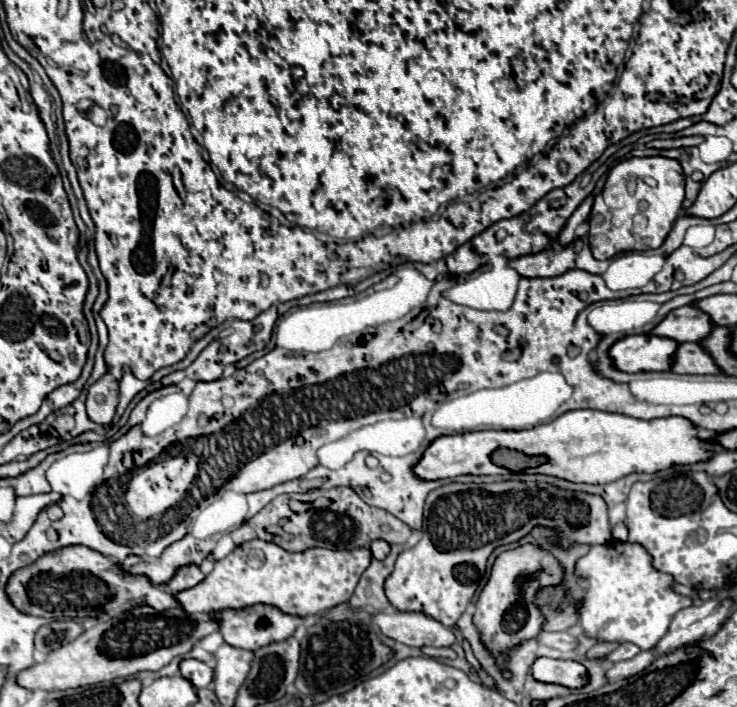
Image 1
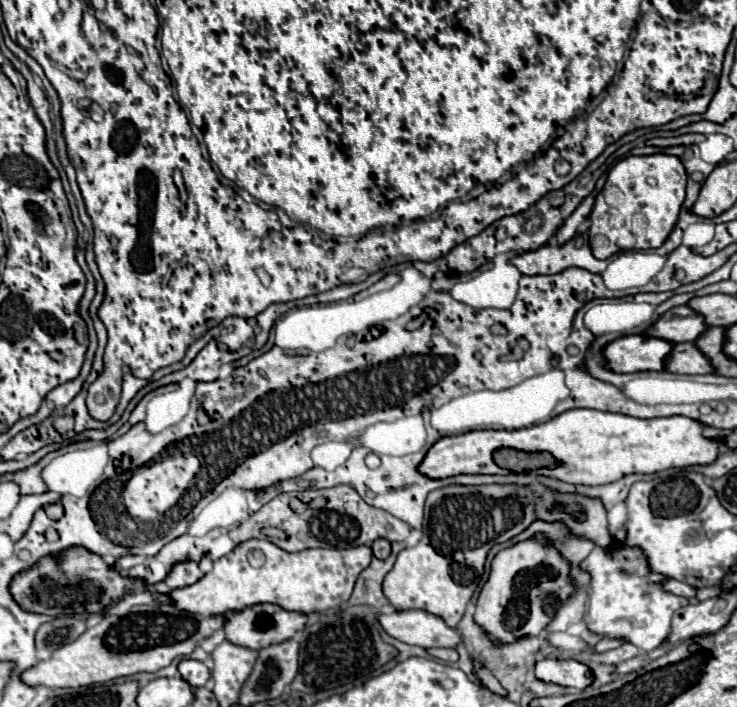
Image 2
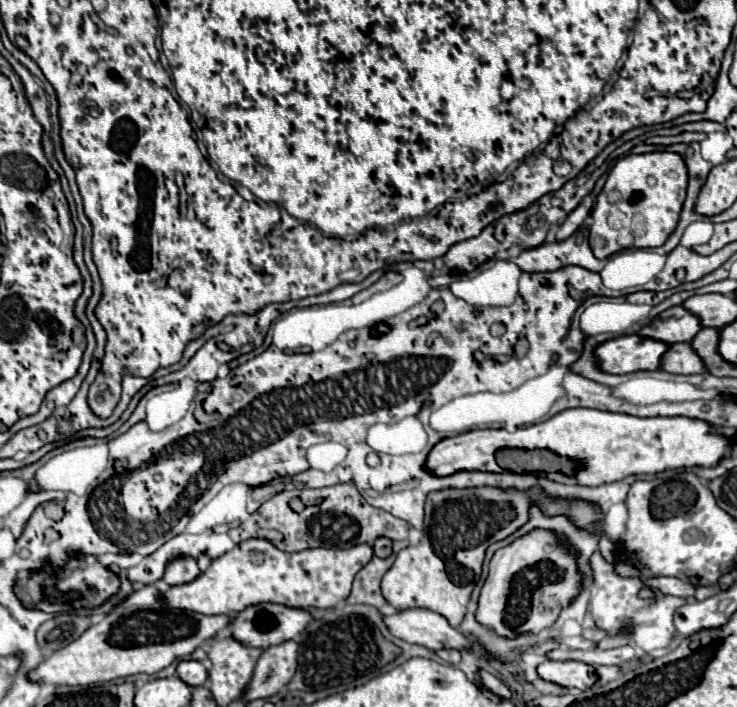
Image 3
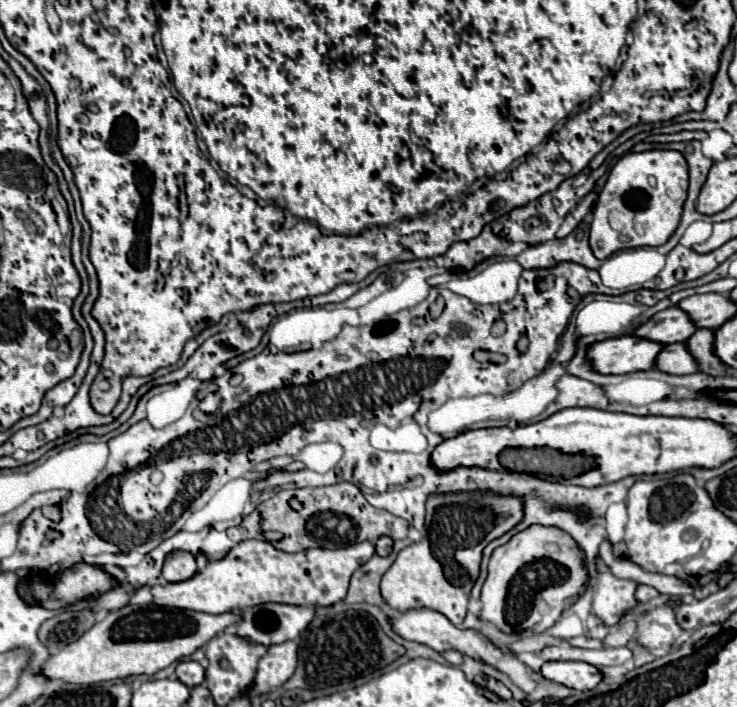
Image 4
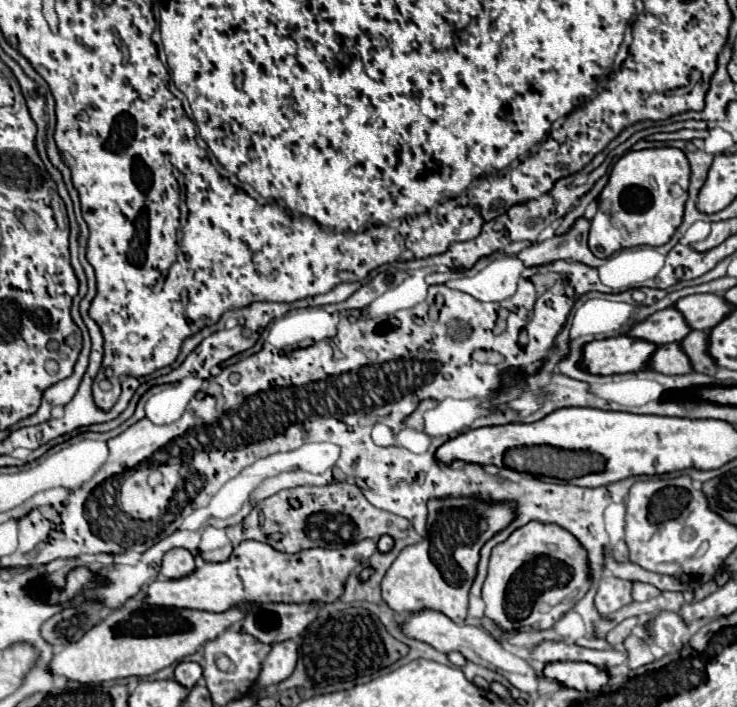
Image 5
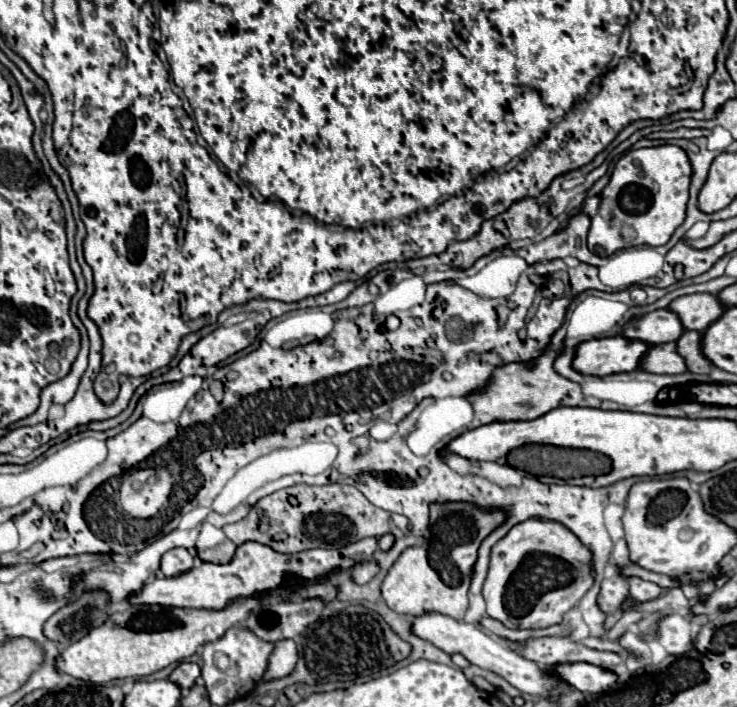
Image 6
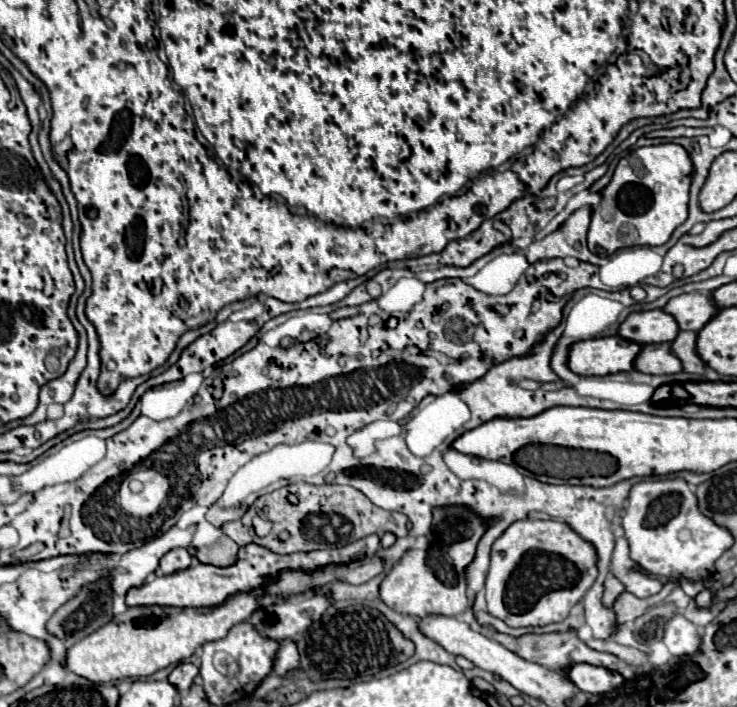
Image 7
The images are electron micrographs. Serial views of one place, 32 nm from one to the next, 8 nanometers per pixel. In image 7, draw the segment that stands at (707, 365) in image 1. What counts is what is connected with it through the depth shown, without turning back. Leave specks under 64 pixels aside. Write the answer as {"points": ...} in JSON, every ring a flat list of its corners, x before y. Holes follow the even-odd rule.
{"points":[[644,344,634,360,634,370,644,374,676,374,682,372,682,364,672,354,670,344]]}

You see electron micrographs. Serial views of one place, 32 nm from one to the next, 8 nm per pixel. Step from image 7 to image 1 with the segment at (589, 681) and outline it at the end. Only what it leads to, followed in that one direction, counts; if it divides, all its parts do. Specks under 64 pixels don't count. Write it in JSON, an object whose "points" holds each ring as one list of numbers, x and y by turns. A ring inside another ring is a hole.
{"points":[[536,658,532,664,532,674,540,682,560,684,566,688,582,688,588,684,588,670,576,660]]}

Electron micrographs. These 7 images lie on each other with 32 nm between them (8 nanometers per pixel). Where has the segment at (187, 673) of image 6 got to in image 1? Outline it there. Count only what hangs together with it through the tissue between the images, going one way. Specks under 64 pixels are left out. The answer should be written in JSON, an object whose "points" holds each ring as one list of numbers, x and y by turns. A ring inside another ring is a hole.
{"points":[[184,658,180,662,180,672,186,680,190,680,190,684,194,688,204,688,212,682,212,668,208,668,204,662,200,660,192,660,192,658]]}

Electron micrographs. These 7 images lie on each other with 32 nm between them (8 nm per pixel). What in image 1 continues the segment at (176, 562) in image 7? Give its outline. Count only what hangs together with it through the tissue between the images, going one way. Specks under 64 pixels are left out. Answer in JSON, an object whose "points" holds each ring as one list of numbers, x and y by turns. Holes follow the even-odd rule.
{"points":[[188,564,188,566,180,566,174,572,174,576,166,582,166,586,168,586,168,590,172,594,176,594,176,592,180,592,184,588,196,586,200,580,204,580,204,574,200,572,200,568,196,564]]}

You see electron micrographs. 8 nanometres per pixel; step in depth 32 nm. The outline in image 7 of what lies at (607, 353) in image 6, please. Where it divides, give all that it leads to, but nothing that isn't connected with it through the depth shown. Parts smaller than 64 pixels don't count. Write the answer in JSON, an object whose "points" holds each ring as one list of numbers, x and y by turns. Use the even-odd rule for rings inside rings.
{"points":[[618,336,582,340,568,350,568,368,580,376,606,376,632,370,632,360,640,344,620,340]]}

